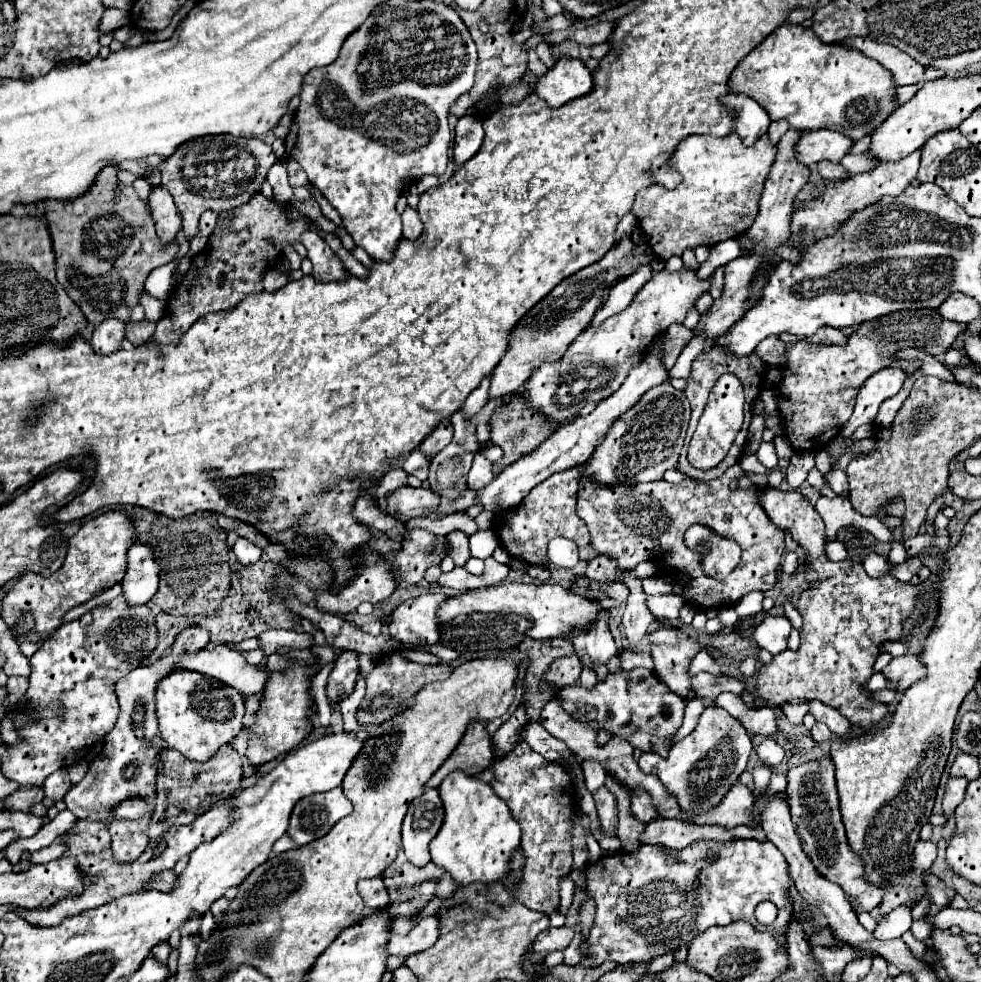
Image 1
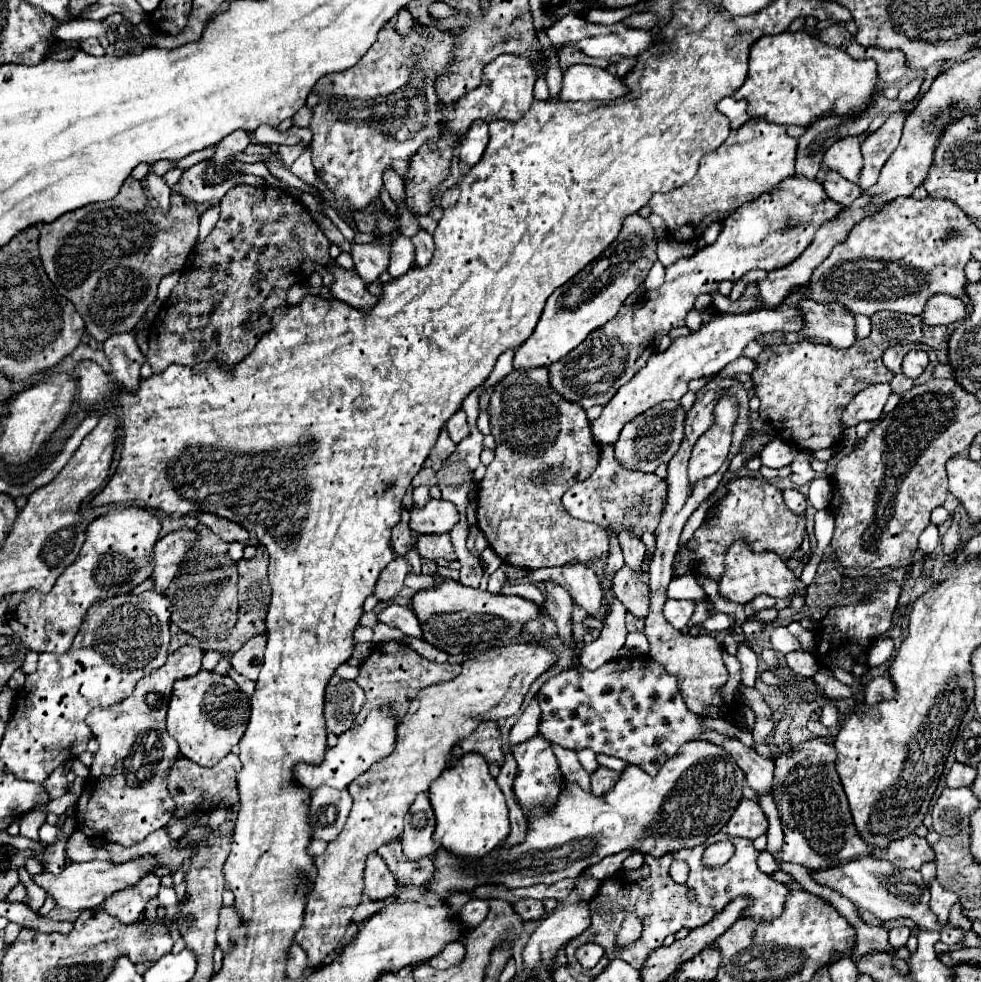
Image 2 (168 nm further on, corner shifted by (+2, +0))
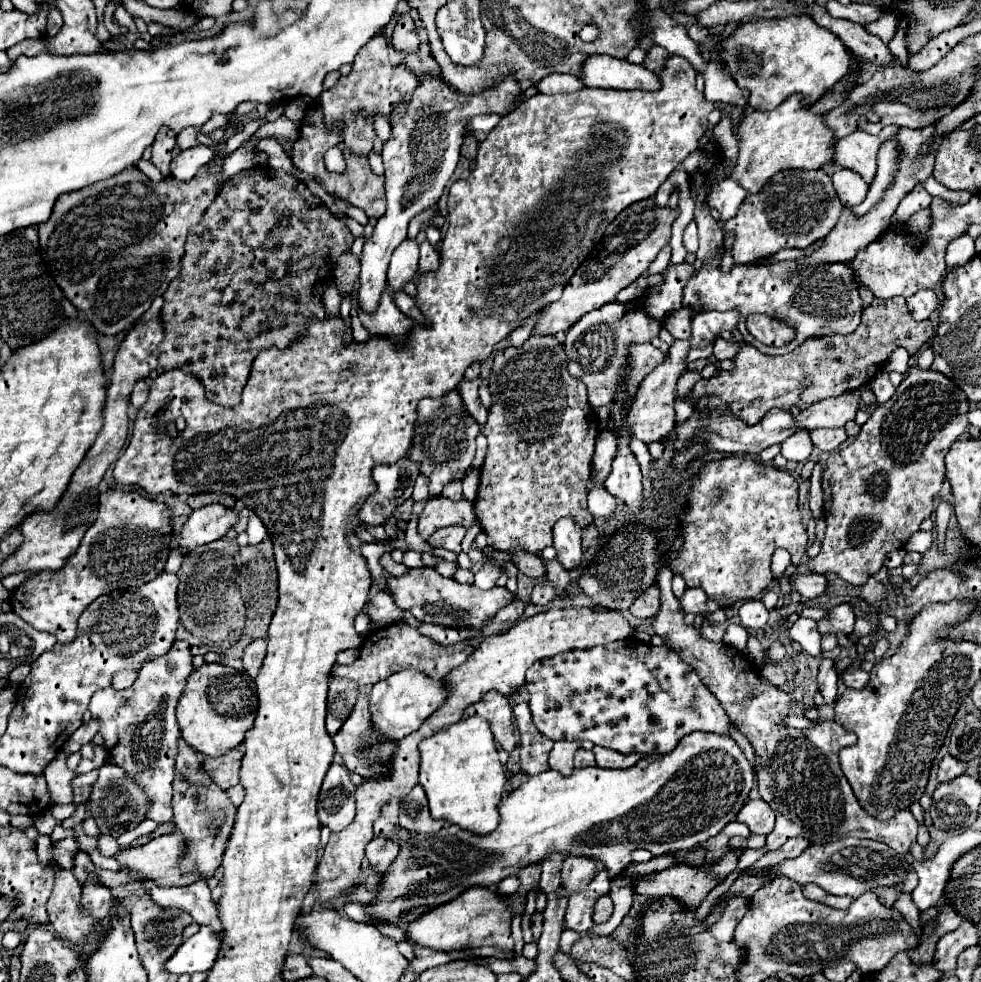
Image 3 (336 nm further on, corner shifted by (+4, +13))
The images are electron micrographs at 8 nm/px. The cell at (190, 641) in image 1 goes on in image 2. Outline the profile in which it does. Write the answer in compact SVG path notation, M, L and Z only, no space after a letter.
M181 647L167 657L163 669L155 669L139 681L135 693L107 709L93 709L87 715L99 749L91 765L91 783L81 793L75 807L79 829L87 837L99 837L123 847L133 847L149 833L165 827L175 811L175 801L167 789L167 775L179 757L179 745L169 737L165 717L173 683L199 673L203 651L199 647Z

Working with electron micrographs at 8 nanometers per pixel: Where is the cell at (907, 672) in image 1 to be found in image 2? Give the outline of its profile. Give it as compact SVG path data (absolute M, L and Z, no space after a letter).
M887 675L883 677L875 677L873 681L869 681L865 687L863 687L863 699L867 705L871 703L879 703L883 699L889 699L895 695L895 689L891 685L891 679Z

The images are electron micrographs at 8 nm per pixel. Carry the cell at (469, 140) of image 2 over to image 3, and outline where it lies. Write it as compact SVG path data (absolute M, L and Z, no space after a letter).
M481 114L481 116L475 116L469 122L469 132L471 132L471 136L477 142L483 142L489 136L489 132L499 124L499 120L501 120L499 114Z

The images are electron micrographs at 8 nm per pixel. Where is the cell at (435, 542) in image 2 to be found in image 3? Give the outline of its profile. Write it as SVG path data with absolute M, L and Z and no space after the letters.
M449 526L449 528L441 528L437 530L433 536L429 536L429 544L431 546L443 546L455 554L461 552L461 540L465 536L465 528L461 526Z

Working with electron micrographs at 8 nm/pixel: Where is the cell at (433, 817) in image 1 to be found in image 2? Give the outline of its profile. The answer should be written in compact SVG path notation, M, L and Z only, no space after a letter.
M421 793L421 795L417 795L415 803L411 805L411 809L407 811L407 817L405 817L405 829L401 835L403 853L409 859L431 857L431 853L435 853L441 847L439 843L435 843L431 839L433 829L435 829L433 807L429 803L427 793Z

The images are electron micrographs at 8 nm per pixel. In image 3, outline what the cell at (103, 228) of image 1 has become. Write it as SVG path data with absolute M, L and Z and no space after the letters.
M133 166L109 180L57 198L49 222L37 226L39 240L43 242L43 256L55 282L79 310L83 320L93 324L97 332L115 336L119 330L127 330L157 296L163 296L169 282L179 274L179 260L189 228L201 222L201 216L215 198L219 174L221 166L211 170L203 166L189 182L167 178L155 184Z

